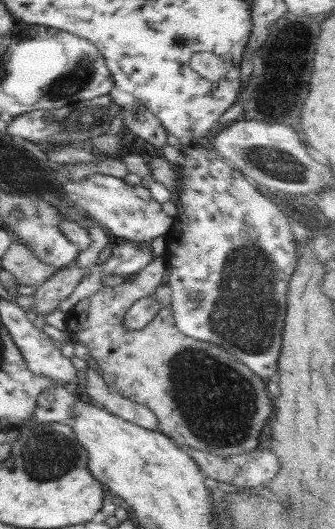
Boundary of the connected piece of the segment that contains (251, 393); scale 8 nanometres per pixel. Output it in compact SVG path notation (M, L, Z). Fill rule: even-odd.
M159 256L138 271L135 279L127 280L116 287L103 284L97 293L79 301L66 313L66 331L70 333L72 341L89 349L89 355L102 369L99 375L109 389L153 410L159 418L157 431L169 436L177 446L209 451L225 459L248 454L257 448L261 429L265 427L269 417L274 415L272 397L266 389L266 381L221 346L183 335L177 329L171 305L162 307L153 321L141 330L127 328L123 323L128 308L165 282L166 269L164 256Z

